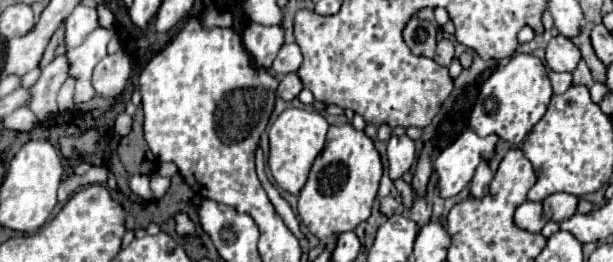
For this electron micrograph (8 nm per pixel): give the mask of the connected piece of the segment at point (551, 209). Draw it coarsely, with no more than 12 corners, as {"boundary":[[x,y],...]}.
{"boundary":[[576,195],[544,199],[546,219],[560,223],[576,213]]}

